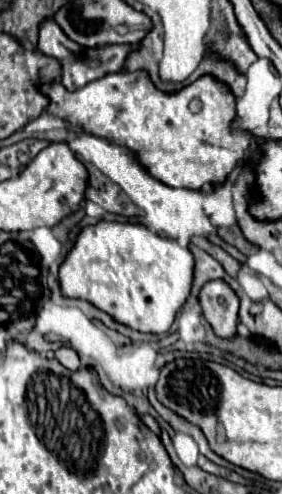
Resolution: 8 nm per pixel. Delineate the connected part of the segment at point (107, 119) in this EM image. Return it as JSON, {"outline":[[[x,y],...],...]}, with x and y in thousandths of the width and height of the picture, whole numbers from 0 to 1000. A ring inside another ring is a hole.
{"outline":[[[415,146],[245,186],[216,166],[145,174],[174,198],[174,227],[252,255],[294,255],[309,267],[465,300],[493,312],[528,352],[613,381],[720,385],[727,372],[791,372],[840,332],[883,324],[883,271],[819,255],[833,235],[833,198],[819,182],[748,154],[656,174],[621,190],[564,186],[521,146]],[[706,202],[706,227],[670,223],[670,206]]]}

